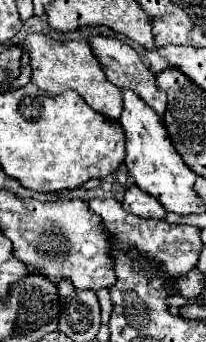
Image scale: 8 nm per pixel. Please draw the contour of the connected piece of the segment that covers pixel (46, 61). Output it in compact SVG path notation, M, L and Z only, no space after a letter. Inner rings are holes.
M32 33L20 43L20 49L24 49L30 55L32 83L38 85L42 91L46 91L48 95L60 95L66 89L74 89L94 111L118 121L122 113L122 93L116 85L106 81L104 71L100 69L98 59L94 57L86 39L54 41L44 33Z

